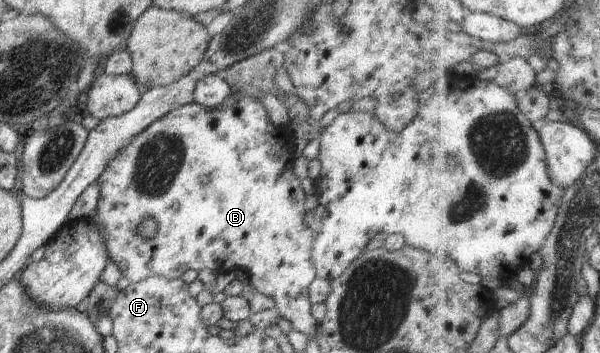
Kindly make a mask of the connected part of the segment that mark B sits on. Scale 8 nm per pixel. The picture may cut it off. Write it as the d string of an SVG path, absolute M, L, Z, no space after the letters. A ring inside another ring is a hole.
M229 96L218 108L204 108L195 102L185 104L152 123L110 161L109 167L96 181L100 185L100 200L93 213L92 221L105 236L105 247L110 260L118 265L121 275L131 283L140 282L152 275L163 276L167 279L180 278L185 271L190 271L190 269L197 272L210 269L218 275L226 275L233 270L242 270L250 276L250 285L255 291L272 297L276 302L275 309L280 317L286 317L296 331L300 331L307 337L312 336L317 331L317 322L311 315L312 306L308 300L308 289L317 277L312 256L315 233L314 226L307 227L304 224L308 209L306 204L311 201L305 196L301 181L293 173L293 161L294 140L292 134L289 133L289 129L276 127L270 123L263 103L257 98L242 96L239 100L235 100ZM148 217L152 217L157 222L158 232L154 238L146 240L137 233L137 228Z

